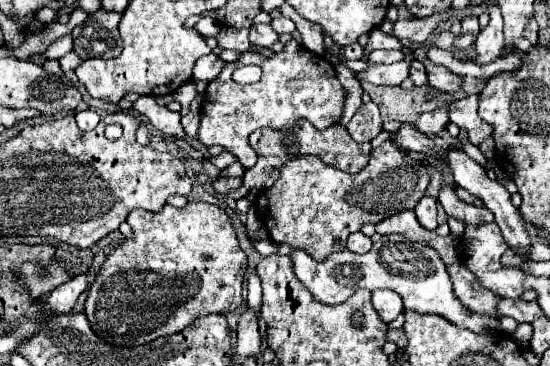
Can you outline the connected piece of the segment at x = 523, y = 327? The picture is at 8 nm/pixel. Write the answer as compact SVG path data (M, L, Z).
M521 323L511 337L513 337L513 341L517 341L517 345L521 349L527 349L529 347L529 339L531 339L531 325L529 323Z

